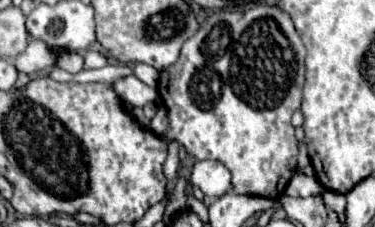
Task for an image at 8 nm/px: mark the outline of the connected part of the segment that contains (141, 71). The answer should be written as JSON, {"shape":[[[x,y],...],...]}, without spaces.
{"shape":[[[135,64],[133,66],[133,74],[141,80],[141,82],[145,82],[147,86],[151,86],[151,88],[157,88],[157,78],[159,78],[159,72],[155,70],[155,68],[151,68],[151,66],[145,66],[145,64]]]}

